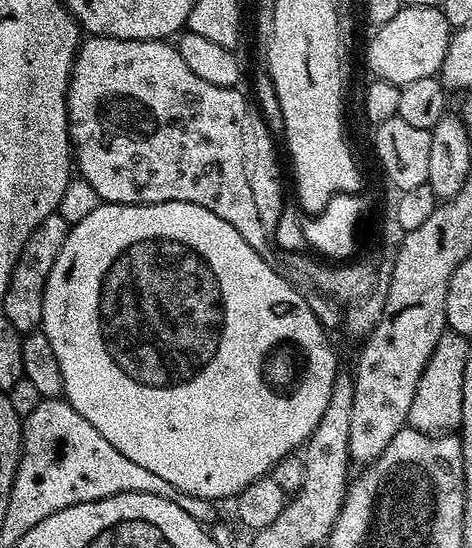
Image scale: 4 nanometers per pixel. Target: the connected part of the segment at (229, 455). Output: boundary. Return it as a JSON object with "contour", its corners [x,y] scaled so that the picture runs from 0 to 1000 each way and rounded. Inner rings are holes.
{"contour":[[[358,367],[320,374],[208,372],[178,400],[150,409],[136,436],[136,451],[127,451],[127,465],[119,465],[110,495],[102,495],[102,516],[93,524],[85,604],[97,613],[102,626],[110,626],[110,641],[119,641],[127,684],[136,692],[136,728],[169,757],[178,757],[178,765],[186,765],[186,772],[195,772],[195,779],[203,779],[203,786],[212,786],[212,794],[220,794],[220,801],[229,801],[229,808],[237,808],[237,816],[246,816],[254,830],[271,830],[280,845],[297,845],[297,852],[343,869],[354,881],[364,881],[364,889],[456,918],[468,918],[477,907],[502,909],[534,880],[572,867],[597,838],[646,814],[661,786],[669,786],[695,743],[695,728],[703,728],[708,695],[720,686],[716,651],[682,602],[684,588],[657,564],[655,547],[646,540],[640,544],[642,536],[572,482],[566,471],[542,465],[542,458],[534,458],[534,451],[517,443],[508,422],[500,422],[492,407],[475,407],[466,392],[449,392],[449,385],[415,370]],[[614,619],[627,619],[655,642],[653,692],[625,726],[574,723],[544,697],[555,677],[555,642],[564,642],[572,622]]]}

